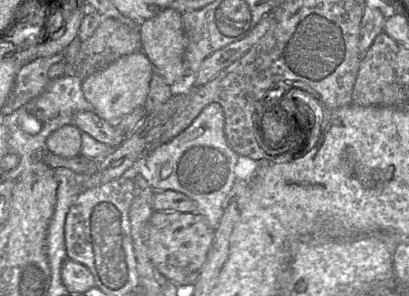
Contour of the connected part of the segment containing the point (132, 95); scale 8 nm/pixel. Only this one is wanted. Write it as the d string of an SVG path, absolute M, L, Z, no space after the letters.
M141 50L122 56L105 69L88 76L82 82L82 91L100 118L115 123L145 105L153 73L154 68L150 60Z

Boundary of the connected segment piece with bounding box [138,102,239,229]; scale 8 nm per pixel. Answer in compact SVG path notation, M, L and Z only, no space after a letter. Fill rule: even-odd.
M216 102L208 104L185 130L170 141L155 147L147 154L145 163L148 169L144 165L138 168L154 191L177 191L194 200L197 205L195 213L202 215L213 229L219 224L224 212L224 201L235 183L234 169L239 158L239 155L229 146L226 140L224 124L225 116L222 106ZM166 164L171 166L172 171L168 177L162 178L161 170Z

